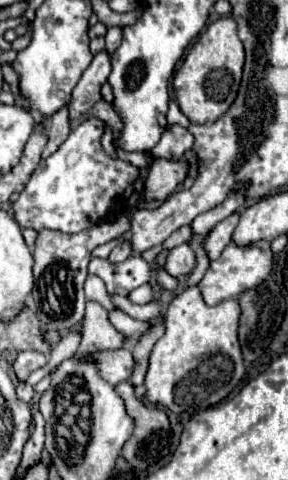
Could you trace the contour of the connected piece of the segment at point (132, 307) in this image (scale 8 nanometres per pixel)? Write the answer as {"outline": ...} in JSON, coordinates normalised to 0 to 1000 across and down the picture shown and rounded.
{"outline":[[[392,617],[392,625],[399,625],[406,642],[420,642],[434,654],[448,654],[469,667],[545,667],[559,658],[559,642],[566,642],[559,625],[531,625],[503,638],[476,638],[427,617]]]}

